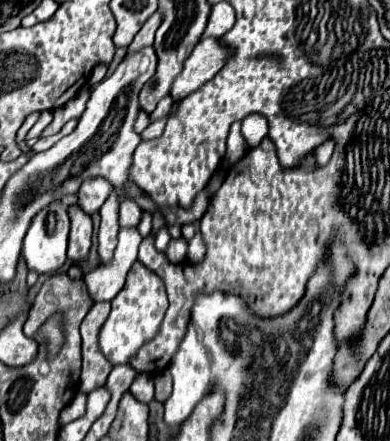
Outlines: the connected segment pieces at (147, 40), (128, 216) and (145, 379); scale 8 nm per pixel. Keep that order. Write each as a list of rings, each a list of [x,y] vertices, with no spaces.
[[[156,11],[156,13],[144,23],[144,27],[138,31],[138,35],[134,37],[134,41],[128,45],[128,53],[140,51],[140,49],[144,49],[144,47],[150,47],[150,45],[154,43],[154,33],[156,33],[160,21],[162,21],[162,17],[160,17],[160,13]]]
[[[122,201],[120,203],[120,227],[136,227],[138,221],[140,221],[140,207],[134,201]]]
[[[139,373],[129,388],[130,392],[143,403],[148,404],[154,399],[154,380],[152,375]]]

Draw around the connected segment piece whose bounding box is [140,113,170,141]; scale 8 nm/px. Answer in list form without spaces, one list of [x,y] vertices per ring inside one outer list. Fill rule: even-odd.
[[[170,113],[166,117],[153,123],[150,123],[150,125],[140,134],[141,139],[147,141],[160,137],[163,133],[164,127],[169,116]]]

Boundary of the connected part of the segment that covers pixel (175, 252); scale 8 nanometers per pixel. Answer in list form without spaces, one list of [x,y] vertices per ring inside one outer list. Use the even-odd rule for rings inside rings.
[[[172,239],[165,250],[165,254],[171,263],[181,263],[185,260],[187,249],[188,242],[185,239]]]

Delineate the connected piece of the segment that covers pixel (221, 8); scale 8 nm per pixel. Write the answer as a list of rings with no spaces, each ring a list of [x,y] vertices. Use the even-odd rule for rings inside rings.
[[[222,1],[218,5],[212,7],[212,13],[208,17],[208,25],[204,29],[204,37],[220,37],[222,33],[226,33],[232,25],[234,25],[234,9],[230,7],[230,3]]]

